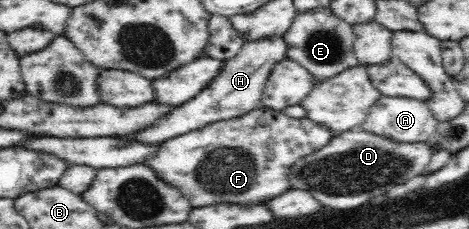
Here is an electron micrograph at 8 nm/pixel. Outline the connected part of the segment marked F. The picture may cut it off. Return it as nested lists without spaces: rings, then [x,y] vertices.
[[[260,107],[251,110],[247,115],[225,121],[218,121],[200,130],[193,130],[188,134],[176,136],[166,140],[158,152],[148,158],[142,165],[146,165],[166,184],[178,188],[194,208],[210,206],[210,204],[260,204],[272,200],[290,190],[288,180],[291,168],[305,156],[320,150],[330,142],[333,134],[328,127],[315,123],[306,117],[292,118],[282,111]]]

